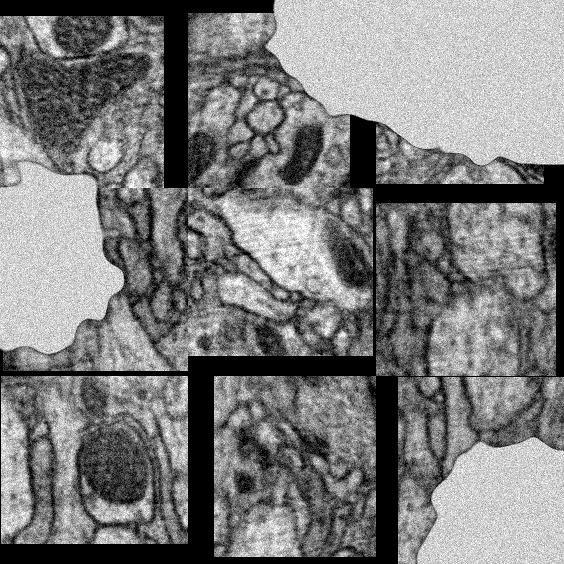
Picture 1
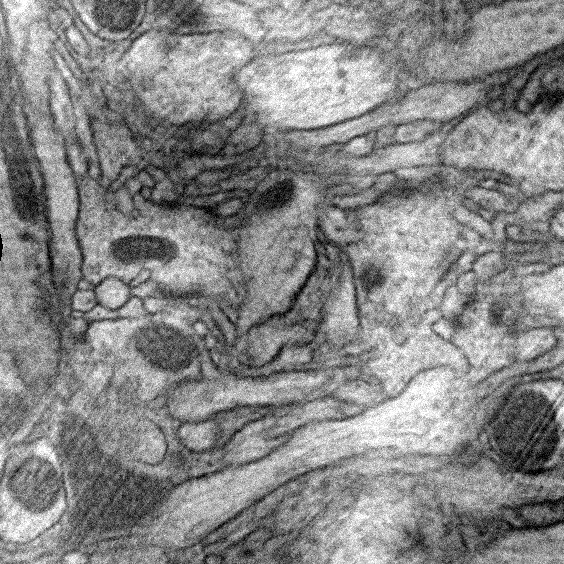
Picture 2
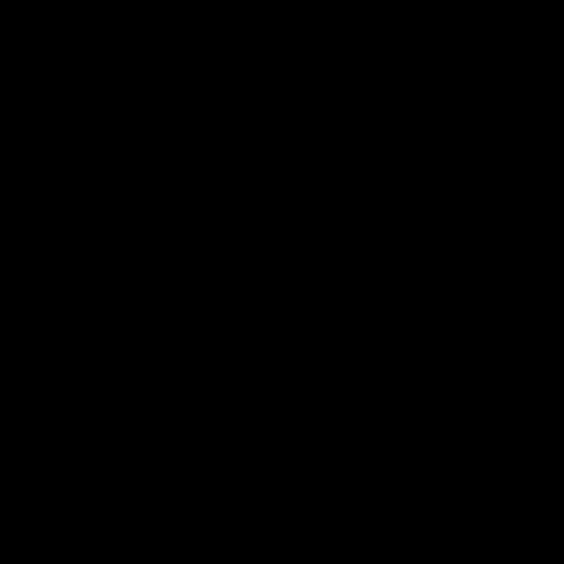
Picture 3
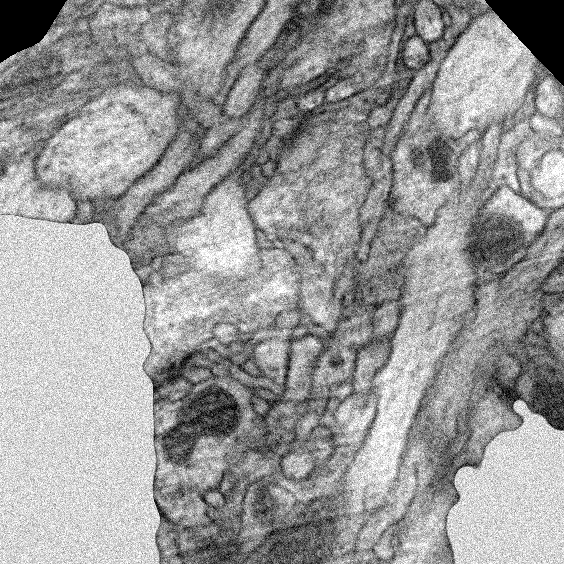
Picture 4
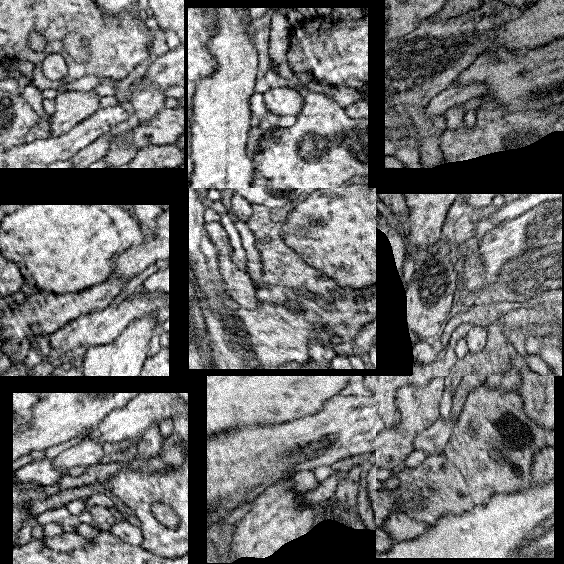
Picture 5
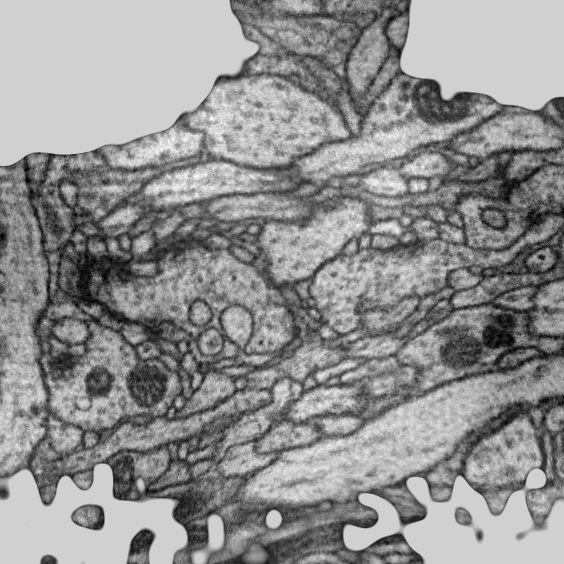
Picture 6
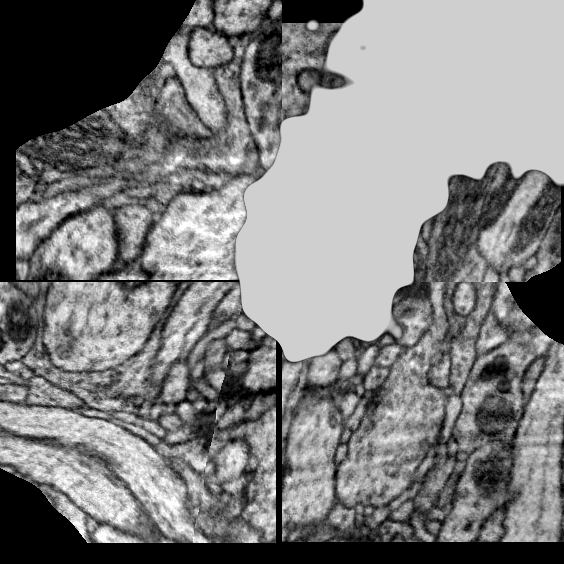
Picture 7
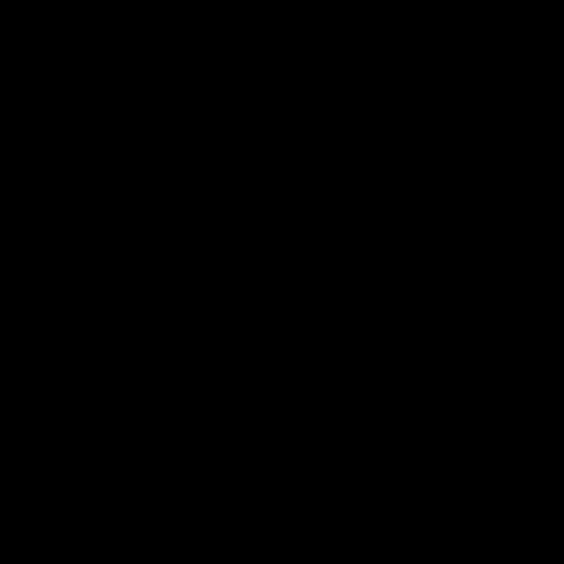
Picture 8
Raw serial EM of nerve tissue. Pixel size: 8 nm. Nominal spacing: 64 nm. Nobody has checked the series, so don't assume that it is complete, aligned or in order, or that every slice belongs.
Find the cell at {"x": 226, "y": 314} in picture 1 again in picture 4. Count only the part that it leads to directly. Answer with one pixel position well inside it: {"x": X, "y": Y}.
{"x": 382, "y": 274}

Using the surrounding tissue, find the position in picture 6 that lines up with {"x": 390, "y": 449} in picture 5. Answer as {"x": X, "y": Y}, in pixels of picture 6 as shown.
{"x": 331, "y": 351}

